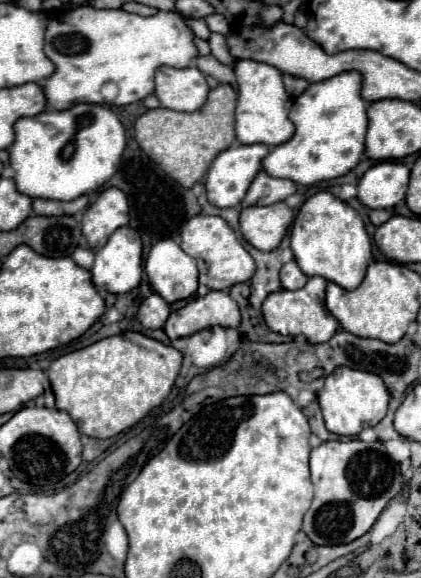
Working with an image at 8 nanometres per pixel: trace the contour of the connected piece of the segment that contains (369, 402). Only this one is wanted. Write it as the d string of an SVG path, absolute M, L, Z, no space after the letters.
M341 366L327 376L325 386L319 392L319 404L329 432L339 436L357 436L363 428L375 426L385 418L389 392L377 374Z

